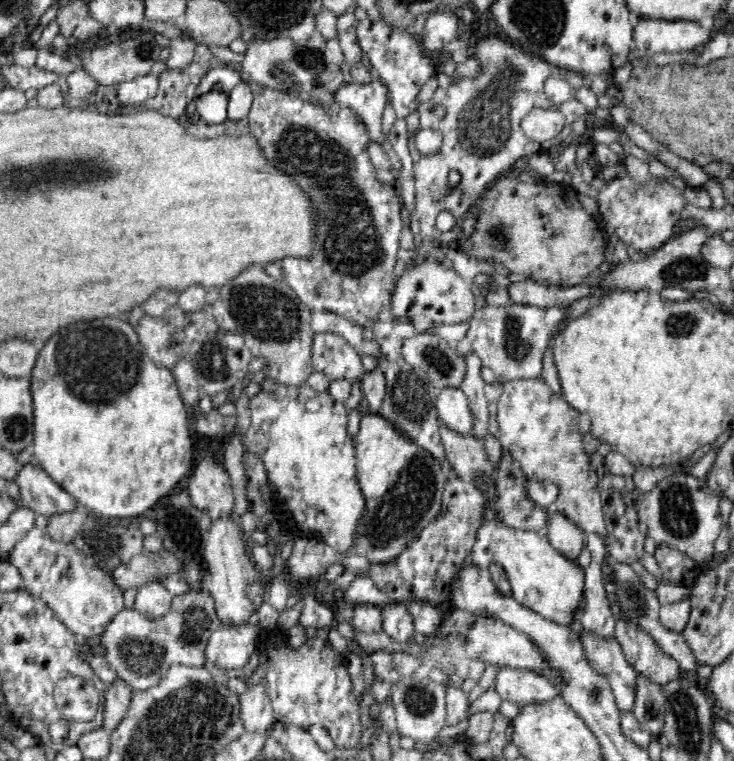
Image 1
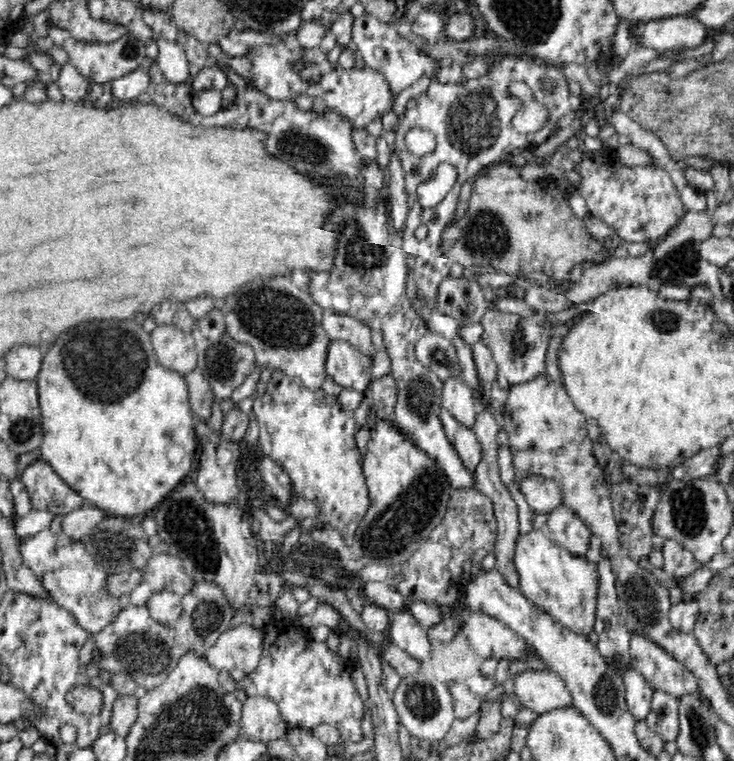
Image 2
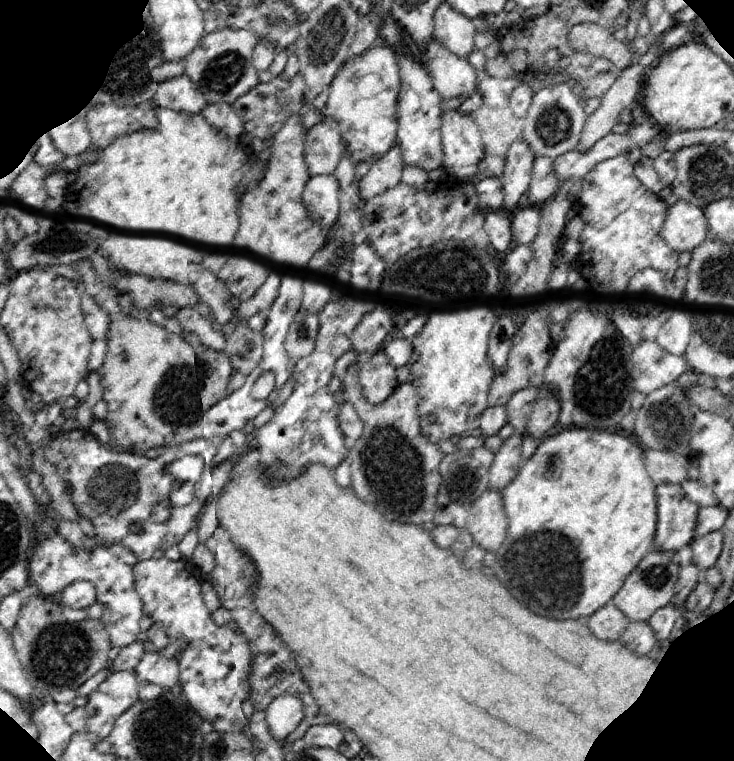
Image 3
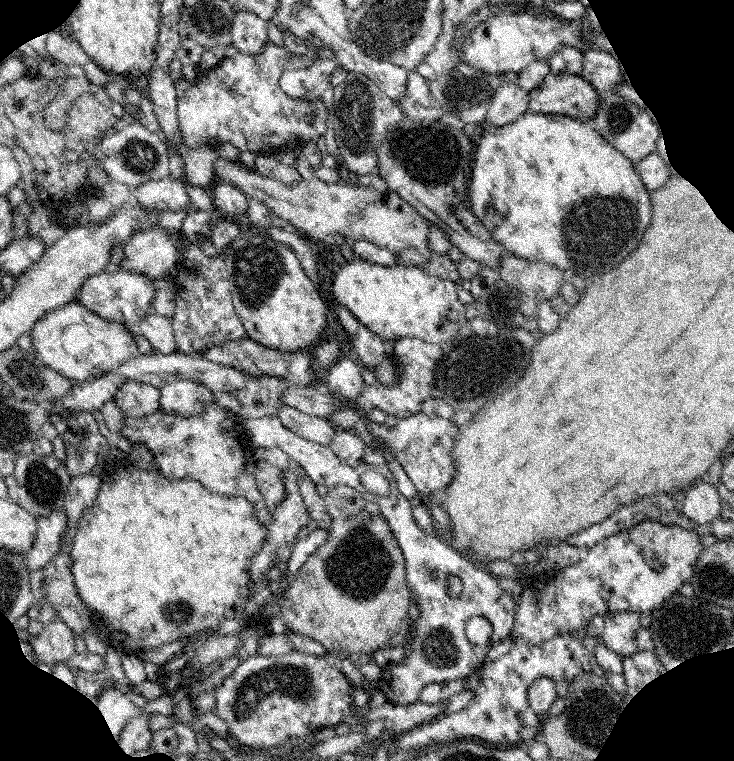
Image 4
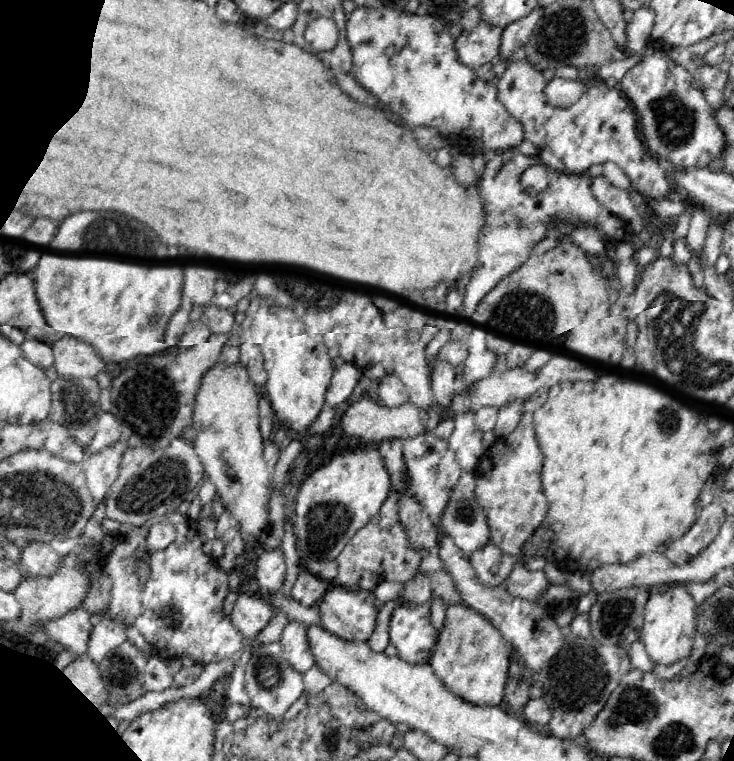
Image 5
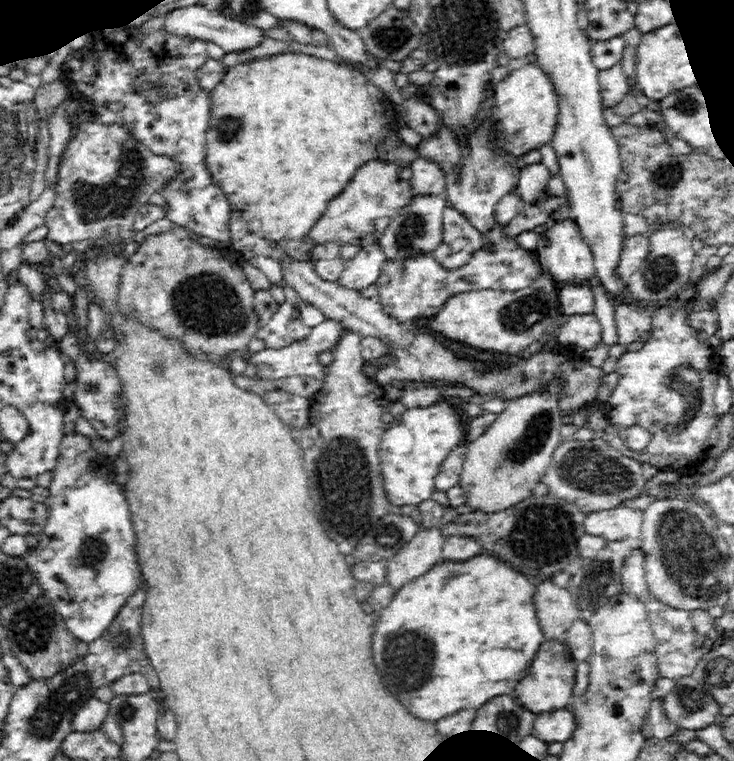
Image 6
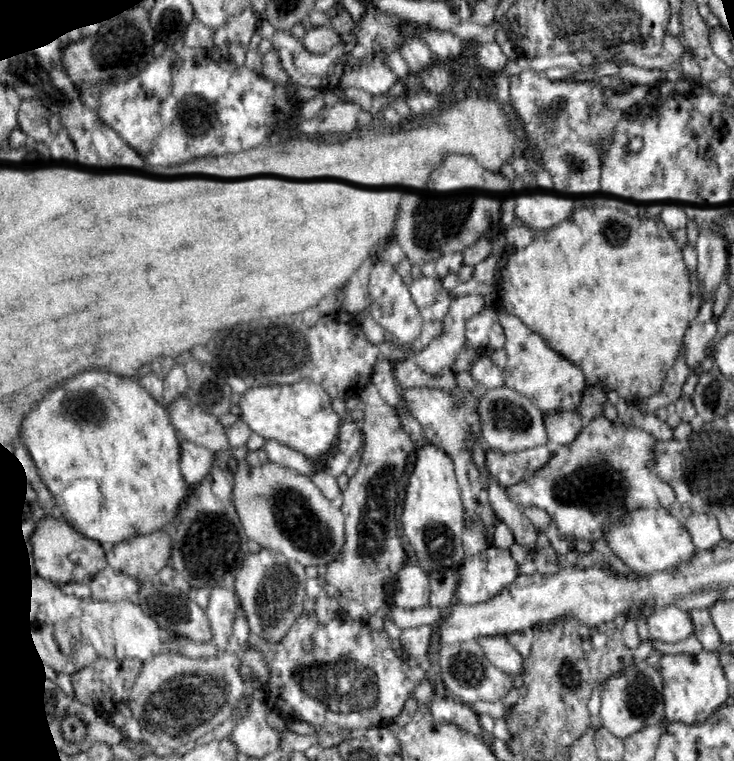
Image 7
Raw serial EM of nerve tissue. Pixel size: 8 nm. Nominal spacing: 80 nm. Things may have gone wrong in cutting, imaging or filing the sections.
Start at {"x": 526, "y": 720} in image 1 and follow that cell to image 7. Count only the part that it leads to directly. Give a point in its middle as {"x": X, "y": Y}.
{"x": 696, "y": 687}

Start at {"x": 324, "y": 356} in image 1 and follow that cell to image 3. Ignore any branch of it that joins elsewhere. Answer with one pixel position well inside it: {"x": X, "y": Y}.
{"x": 378, "y": 376}

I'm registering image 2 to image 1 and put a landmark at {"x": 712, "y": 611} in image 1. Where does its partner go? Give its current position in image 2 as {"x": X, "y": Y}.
{"x": 721, "y": 614}

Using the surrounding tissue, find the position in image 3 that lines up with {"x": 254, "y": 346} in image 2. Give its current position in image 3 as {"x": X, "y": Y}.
{"x": 428, "y": 470}

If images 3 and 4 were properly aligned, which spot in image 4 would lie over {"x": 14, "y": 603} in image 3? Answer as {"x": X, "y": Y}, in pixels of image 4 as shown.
{"x": 537, "y": 760}

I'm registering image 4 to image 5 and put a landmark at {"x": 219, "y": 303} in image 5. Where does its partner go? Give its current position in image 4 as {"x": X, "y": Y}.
{"x": 481, "y": 275}

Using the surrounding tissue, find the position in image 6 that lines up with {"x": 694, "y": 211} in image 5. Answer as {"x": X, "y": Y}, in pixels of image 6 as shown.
{"x": 11, "y": 245}

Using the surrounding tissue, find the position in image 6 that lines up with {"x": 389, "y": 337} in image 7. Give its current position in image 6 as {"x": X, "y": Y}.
{"x": 331, "y": 359}

